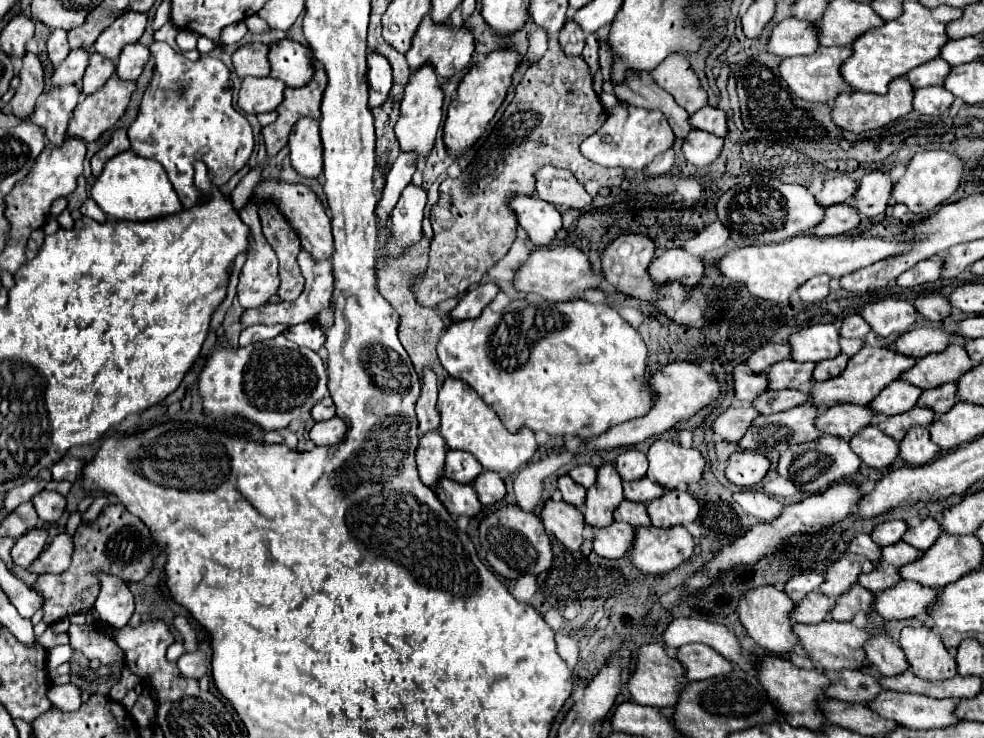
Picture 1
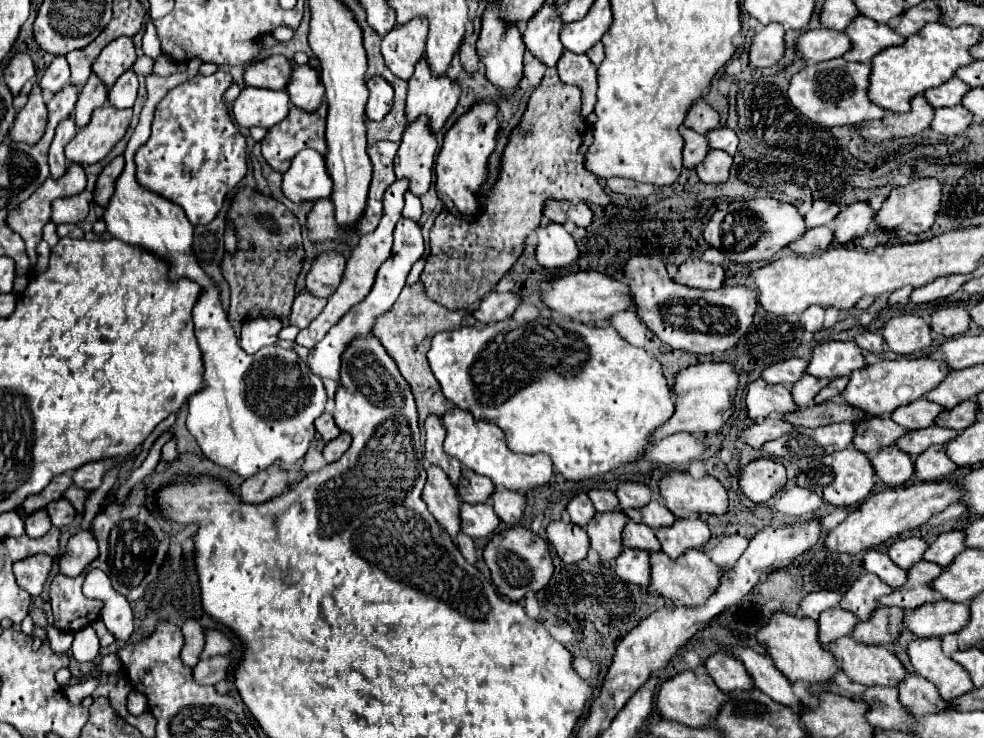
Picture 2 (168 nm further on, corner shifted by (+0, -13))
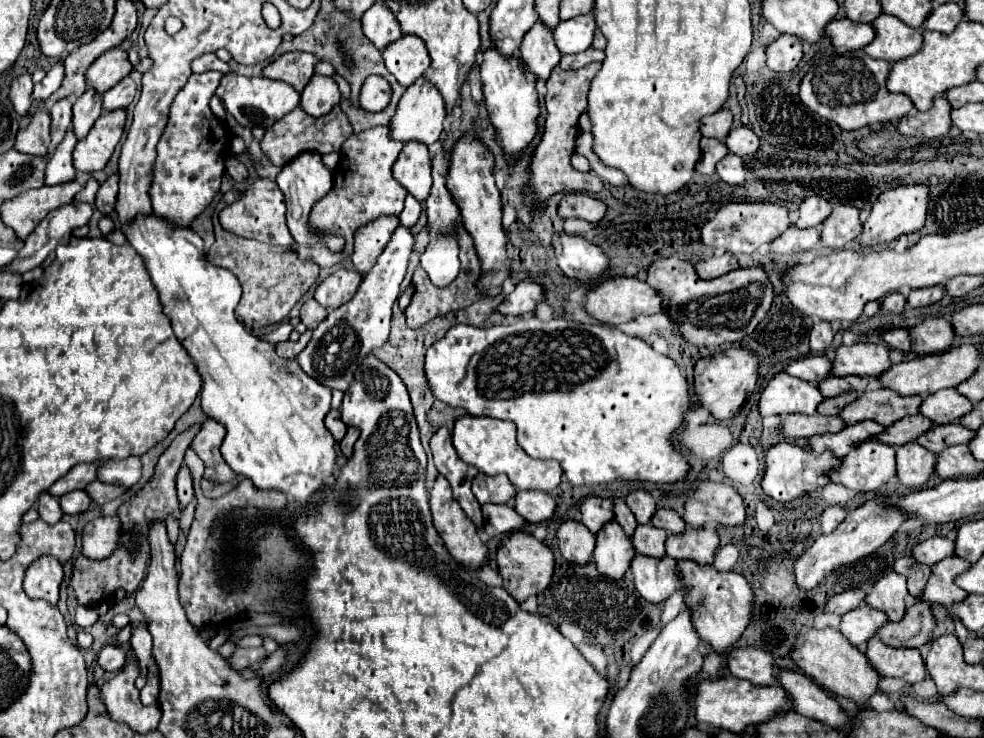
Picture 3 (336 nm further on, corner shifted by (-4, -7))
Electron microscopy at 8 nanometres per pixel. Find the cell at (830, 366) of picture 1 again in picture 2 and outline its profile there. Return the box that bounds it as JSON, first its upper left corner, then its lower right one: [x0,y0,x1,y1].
[814,378,848,404]

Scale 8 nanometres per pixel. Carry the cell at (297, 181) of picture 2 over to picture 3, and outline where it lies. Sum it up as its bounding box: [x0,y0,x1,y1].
[276,152,344,252]

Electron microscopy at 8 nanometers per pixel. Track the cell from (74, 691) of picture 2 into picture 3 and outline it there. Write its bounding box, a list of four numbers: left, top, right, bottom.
[98,644,126,672]

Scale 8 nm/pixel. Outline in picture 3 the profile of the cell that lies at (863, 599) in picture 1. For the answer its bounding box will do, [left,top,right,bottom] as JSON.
[878,602,936,648]

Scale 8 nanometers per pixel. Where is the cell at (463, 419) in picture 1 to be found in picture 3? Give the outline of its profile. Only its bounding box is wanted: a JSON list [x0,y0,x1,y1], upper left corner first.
[452,416,562,490]

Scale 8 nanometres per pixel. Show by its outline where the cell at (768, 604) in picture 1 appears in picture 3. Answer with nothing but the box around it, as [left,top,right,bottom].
[790,628,882,704]

